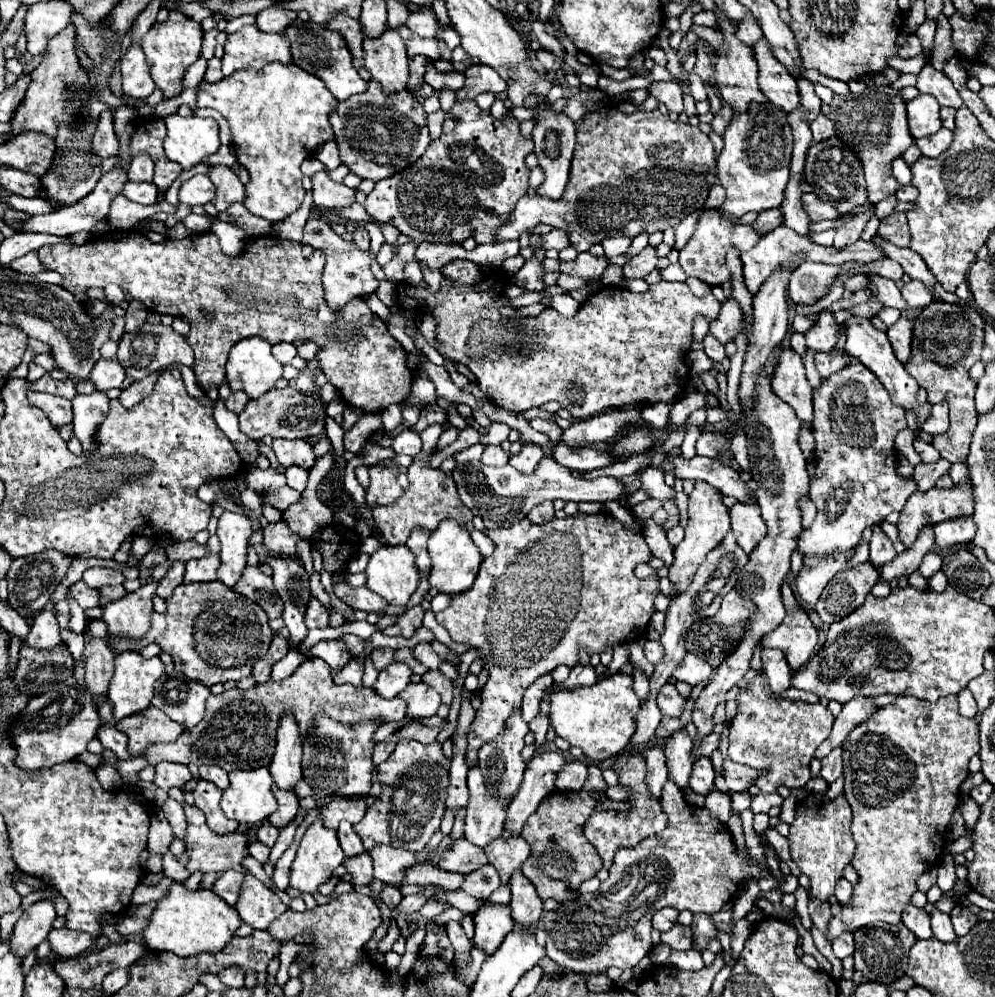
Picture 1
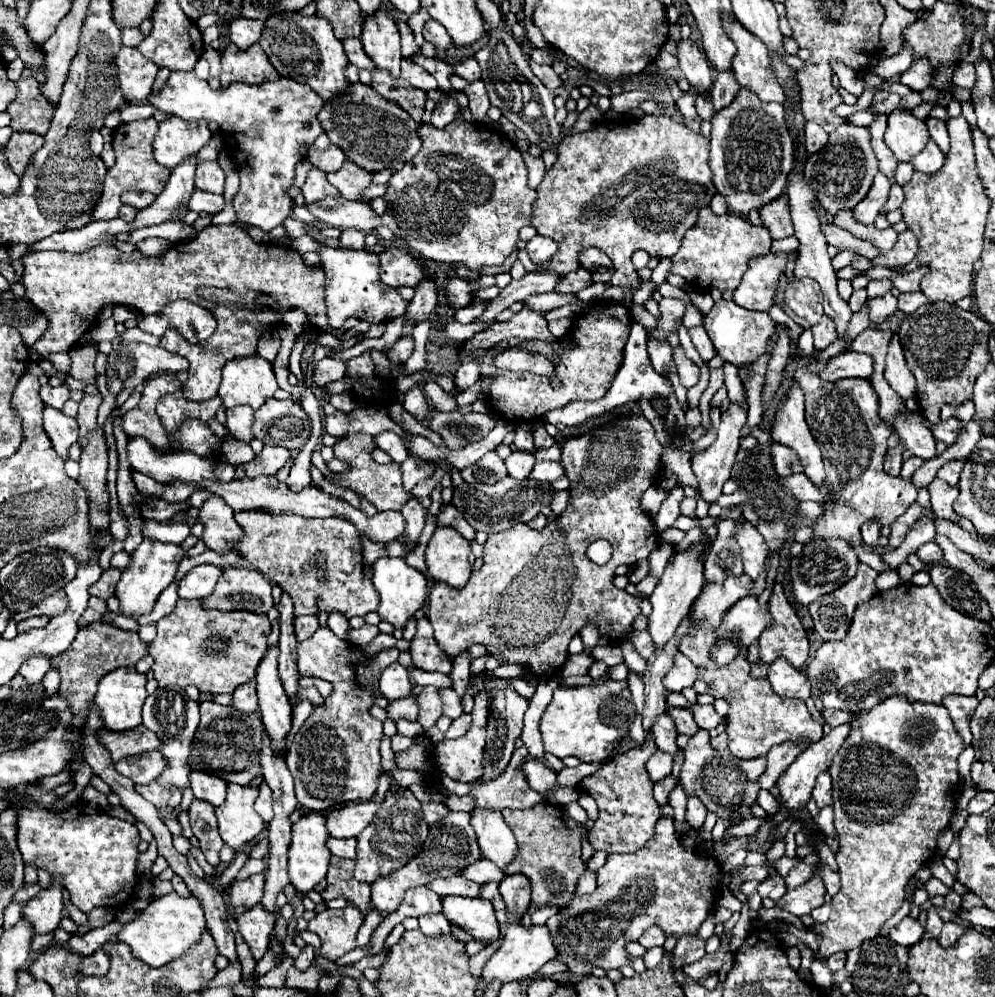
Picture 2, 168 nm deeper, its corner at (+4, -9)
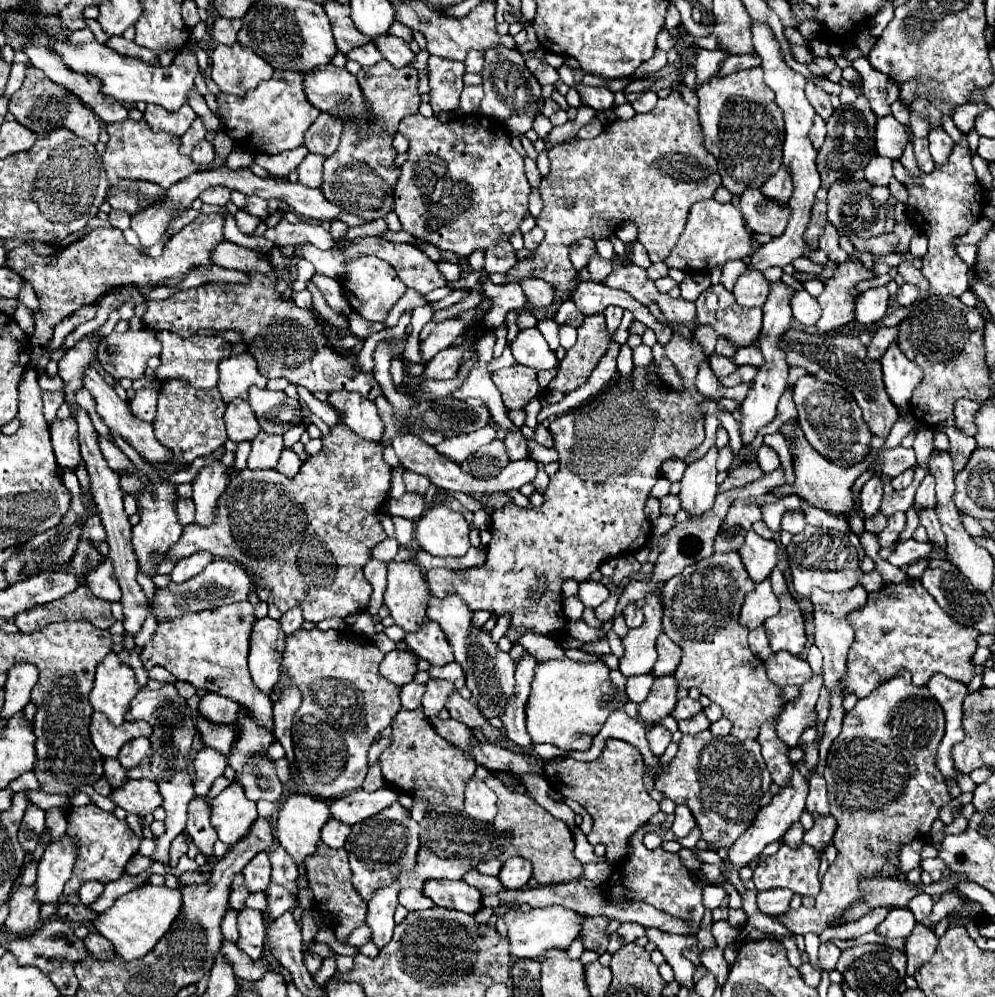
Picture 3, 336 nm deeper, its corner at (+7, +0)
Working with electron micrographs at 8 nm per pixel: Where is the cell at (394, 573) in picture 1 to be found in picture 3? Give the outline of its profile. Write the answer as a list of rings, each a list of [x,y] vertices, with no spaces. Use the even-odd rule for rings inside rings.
[[[388,561],[388,585],[384,591],[384,605],[390,617],[406,633],[416,631],[418,623],[426,619],[426,605],[430,599],[422,569],[412,563]]]

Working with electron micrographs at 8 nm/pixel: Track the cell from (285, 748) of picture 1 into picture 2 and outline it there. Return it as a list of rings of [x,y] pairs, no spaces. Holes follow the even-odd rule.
[[[279,644],[269,646],[267,654],[257,666],[257,696],[259,712],[265,724],[265,730],[271,734],[273,746],[285,750],[285,736],[291,730],[291,704],[283,690],[283,684],[277,674]]]

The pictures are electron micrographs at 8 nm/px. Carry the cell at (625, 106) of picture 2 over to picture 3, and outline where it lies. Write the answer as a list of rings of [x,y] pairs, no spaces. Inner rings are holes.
[[[578,85],[578,93],[582,97],[582,103],[590,105],[596,111],[606,111],[614,103],[614,93],[606,87],[588,87],[588,85]]]

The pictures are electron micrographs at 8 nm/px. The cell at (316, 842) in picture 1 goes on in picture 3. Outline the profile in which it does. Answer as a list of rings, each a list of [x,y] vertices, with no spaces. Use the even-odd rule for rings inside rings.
[[[306,793],[290,795],[288,801],[280,807],[274,833],[276,833],[278,843],[292,855],[296,865],[304,865],[304,861],[316,853],[318,841],[320,841],[320,829],[324,827],[328,819],[330,819],[328,803],[316,801],[316,797],[308,797]]]

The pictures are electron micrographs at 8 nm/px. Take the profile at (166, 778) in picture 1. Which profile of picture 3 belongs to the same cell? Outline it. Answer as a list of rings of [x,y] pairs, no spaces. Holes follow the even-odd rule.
[[[150,779],[128,781],[124,787],[114,791],[110,795],[110,799],[118,807],[122,807],[134,815],[148,815],[156,807],[162,805],[162,795],[158,791],[158,785],[156,785],[156,781],[150,781]]]

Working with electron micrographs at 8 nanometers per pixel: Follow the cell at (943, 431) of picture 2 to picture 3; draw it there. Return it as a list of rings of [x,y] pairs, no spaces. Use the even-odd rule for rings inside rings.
[[[960,399],[954,407],[954,421],[956,427],[964,433],[964,435],[974,435],[976,433],[976,425],[974,425],[974,413],[978,409],[976,401],[970,399]]]

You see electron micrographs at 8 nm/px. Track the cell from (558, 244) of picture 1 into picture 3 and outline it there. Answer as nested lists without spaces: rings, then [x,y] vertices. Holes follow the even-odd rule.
[[[534,227],[530,233],[526,233],[526,235],[524,235],[524,247],[534,251],[534,249],[540,245],[542,237],[544,237],[544,231],[542,231],[540,227]]]

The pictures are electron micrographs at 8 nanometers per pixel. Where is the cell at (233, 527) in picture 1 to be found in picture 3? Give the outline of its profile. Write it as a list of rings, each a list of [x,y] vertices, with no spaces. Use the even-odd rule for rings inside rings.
[[[216,461],[210,467],[202,467],[198,477],[192,481],[192,499],[196,503],[196,525],[212,525],[218,511],[218,499],[226,489],[226,467]]]

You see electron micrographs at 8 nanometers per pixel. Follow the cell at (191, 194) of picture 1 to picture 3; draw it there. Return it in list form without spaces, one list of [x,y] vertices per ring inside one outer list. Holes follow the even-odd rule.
[[[208,187],[200,195],[200,201],[210,203],[210,205],[226,205],[230,201],[230,189],[228,187]]]

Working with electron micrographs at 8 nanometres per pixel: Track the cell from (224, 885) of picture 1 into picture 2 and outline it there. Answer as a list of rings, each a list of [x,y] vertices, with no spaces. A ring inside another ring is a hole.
[[[255,874],[243,882],[233,882],[229,888],[229,902],[231,906],[255,906],[261,902],[263,896],[263,884],[265,884],[265,876],[263,874]]]

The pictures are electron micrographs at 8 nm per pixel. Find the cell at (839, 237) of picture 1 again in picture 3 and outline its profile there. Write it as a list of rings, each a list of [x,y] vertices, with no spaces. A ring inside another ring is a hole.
[[[872,157],[872,161],[866,167],[866,181],[870,185],[888,185],[892,179],[892,159],[888,157]]]

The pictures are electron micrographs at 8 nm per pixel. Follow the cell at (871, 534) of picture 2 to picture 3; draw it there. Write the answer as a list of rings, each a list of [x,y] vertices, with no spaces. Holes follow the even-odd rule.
[[[874,475],[860,493],[860,501],[862,501],[862,511],[866,515],[866,519],[872,519],[878,509],[880,509],[880,501],[882,501],[882,489],[880,489],[880,475]]]

